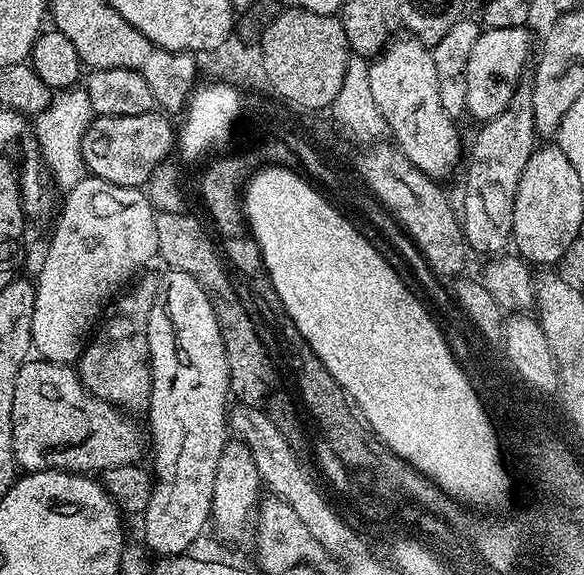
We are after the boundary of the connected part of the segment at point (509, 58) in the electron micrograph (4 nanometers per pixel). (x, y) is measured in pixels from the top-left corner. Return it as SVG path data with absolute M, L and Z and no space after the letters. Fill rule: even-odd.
M529 27L512 30L486 28L476 38L476 46L472 46L472 58L468 58L466 71L466 112L474 115L478 122L495 120L518 91L518 79L530 56L530 31Z

